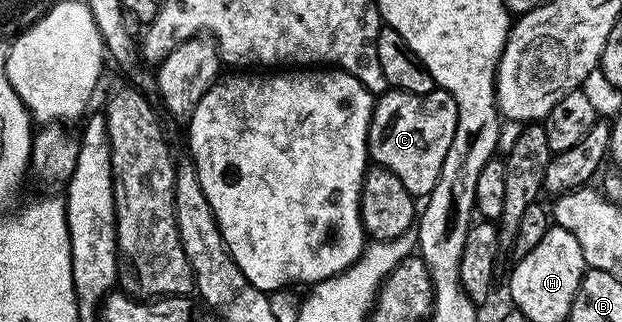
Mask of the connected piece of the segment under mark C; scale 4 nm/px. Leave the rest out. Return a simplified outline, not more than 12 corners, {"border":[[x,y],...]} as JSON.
{"border":[[435,87],[376,98],[369,156],[414,199],[435,187],[457,104]]}

